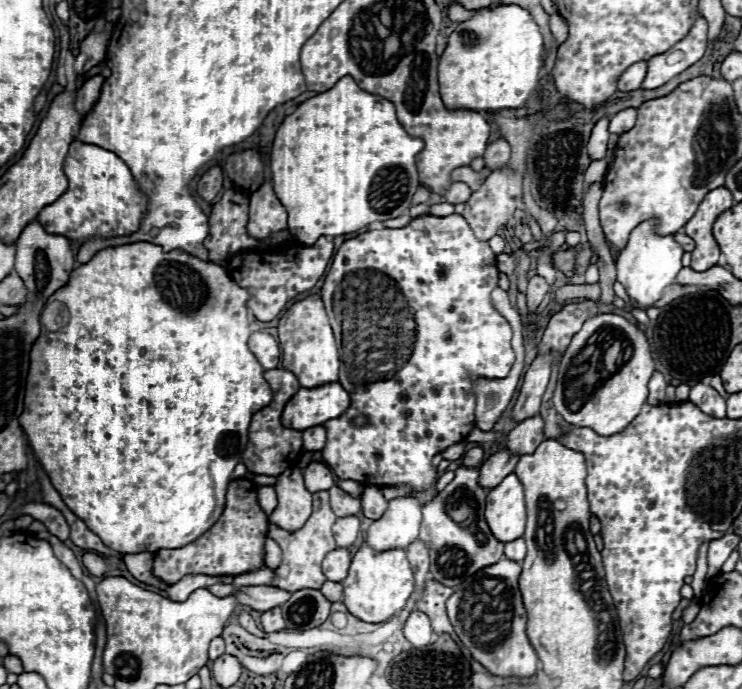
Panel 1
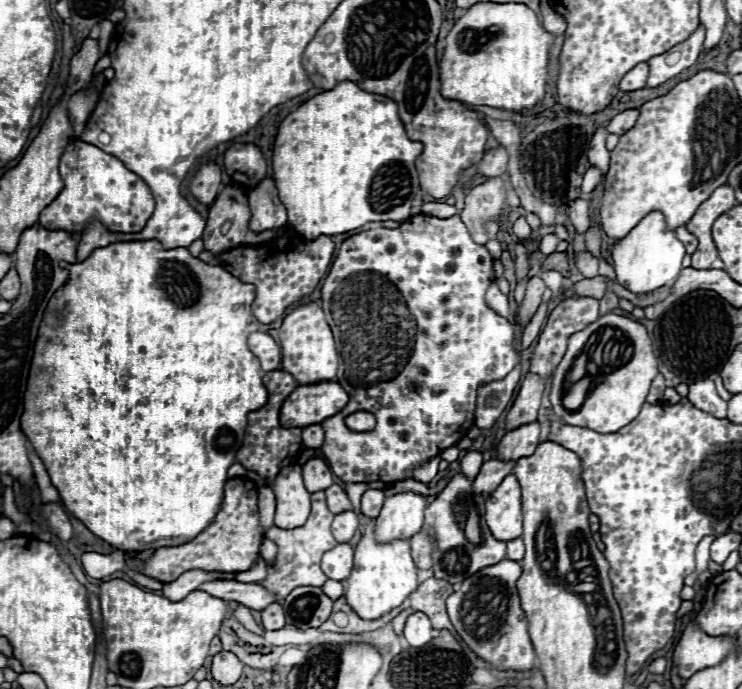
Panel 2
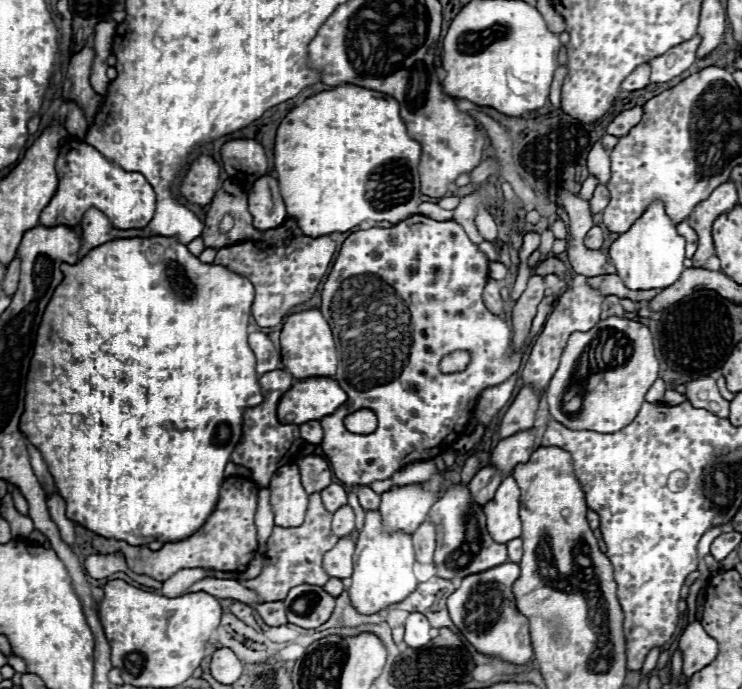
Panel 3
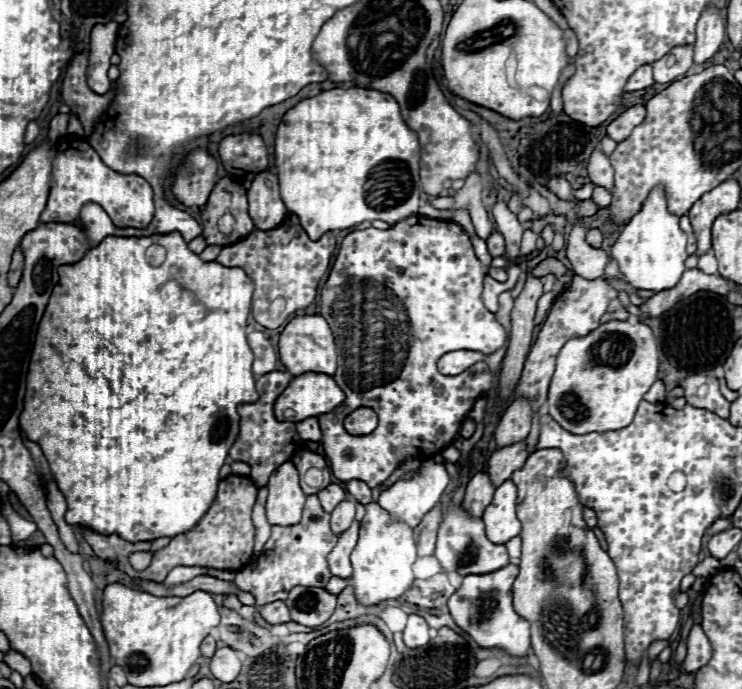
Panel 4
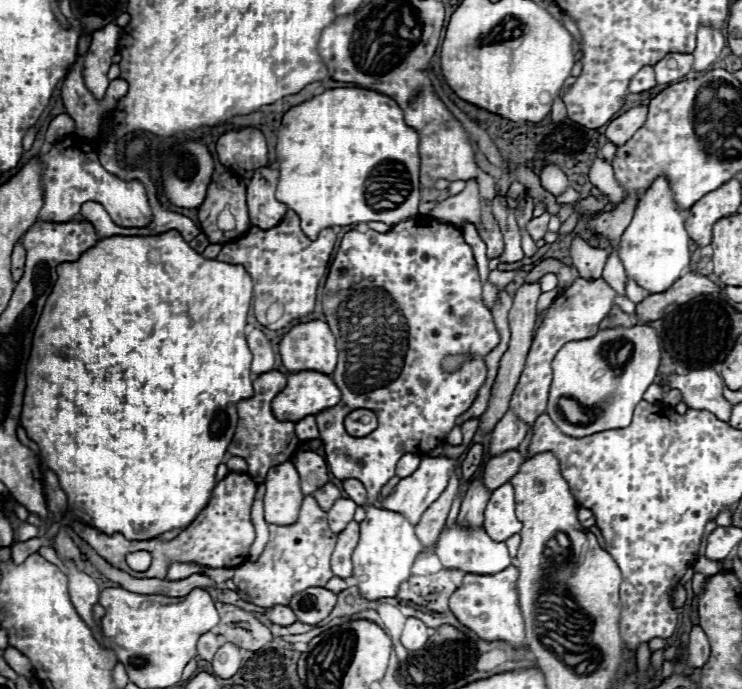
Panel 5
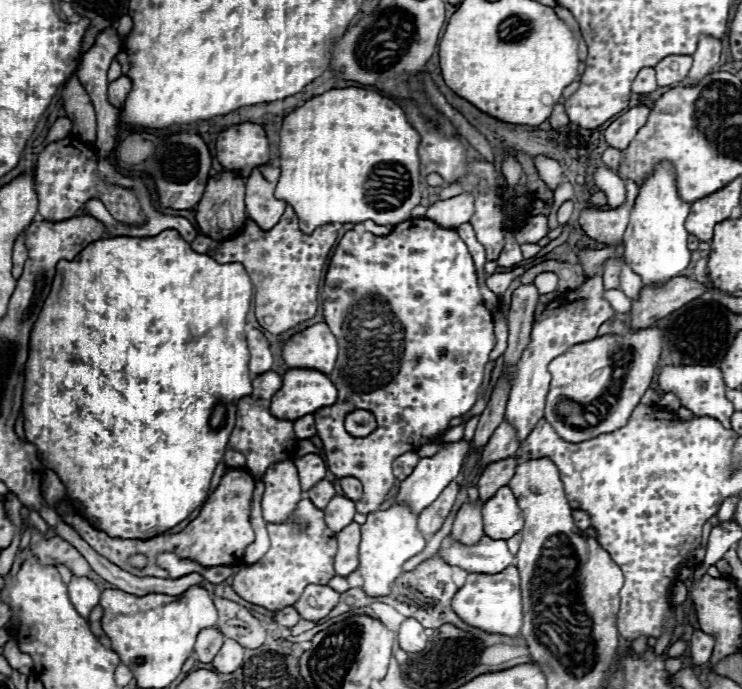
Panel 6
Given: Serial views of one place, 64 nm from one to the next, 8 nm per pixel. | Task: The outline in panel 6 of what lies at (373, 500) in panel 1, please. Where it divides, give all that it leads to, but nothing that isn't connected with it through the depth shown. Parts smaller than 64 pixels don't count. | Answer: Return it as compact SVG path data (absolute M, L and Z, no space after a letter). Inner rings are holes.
M344 476L344 478L340 478L340 486L342 486L342 490L344 490L344 494L350 498L350 500L358 500L358 498L362 498L362 484L358 482L358 478L354 478L354 476Z

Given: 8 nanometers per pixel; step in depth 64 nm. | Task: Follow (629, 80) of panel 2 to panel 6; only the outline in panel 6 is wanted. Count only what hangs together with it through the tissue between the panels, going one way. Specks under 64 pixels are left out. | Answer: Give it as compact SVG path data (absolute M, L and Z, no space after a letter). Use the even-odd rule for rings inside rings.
M642 68L632 84L632 92L636 94L650 94L654 92L658 86L656 86L656 74L654 74L654 68Z

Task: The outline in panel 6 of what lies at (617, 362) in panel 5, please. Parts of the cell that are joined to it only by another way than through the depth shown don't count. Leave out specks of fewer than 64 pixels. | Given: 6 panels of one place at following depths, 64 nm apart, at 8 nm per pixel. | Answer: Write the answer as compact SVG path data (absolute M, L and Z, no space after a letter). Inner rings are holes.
M660 328L628 332L626 336L602 336L602 338L594 338L592 342L582 342L578 346L572 346L566 354L554 358L548 366L548 370L552 374L552 382L550 382L550 392L546 398L544 418L552 424L554 432L560 438L564 438L566 442L574 442L574 444L618 430L620 426L626 424L632 410L640 404L640 398L648 390L648 386L654 378L656 364L660 360L660 352L662 352L662 330ZM616 368L626 368L626 376L620 382L620 392L616 394L616 404L610 406L610 410L606 412L604 420L600 424L596 424L592 428L572 428L572 426L562 424L560 420L554 420L554 406L558 404L558 400L568 398L568 400L574 400L574 402L580 402L582 406L586 406L586 404L592 404L596 398L600 398L604 392L610 392L612 374Z

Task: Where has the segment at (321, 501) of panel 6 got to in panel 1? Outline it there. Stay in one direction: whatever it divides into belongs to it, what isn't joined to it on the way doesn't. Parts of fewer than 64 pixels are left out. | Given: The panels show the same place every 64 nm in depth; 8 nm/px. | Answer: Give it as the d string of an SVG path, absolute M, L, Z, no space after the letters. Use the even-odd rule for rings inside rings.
M332 486L328 490L328 494L330 494L330 506L332 506L332 510L334 510L336 516L350 516L350 514L354 516L354 514L360 512L360 500L352 498L342 488Z

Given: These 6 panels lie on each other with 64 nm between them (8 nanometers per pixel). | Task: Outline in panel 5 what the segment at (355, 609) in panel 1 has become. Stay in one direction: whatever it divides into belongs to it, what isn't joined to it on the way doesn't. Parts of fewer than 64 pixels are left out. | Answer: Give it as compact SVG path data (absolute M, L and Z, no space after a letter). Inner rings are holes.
M366 508L366 520L360 522L360 542L352 554L354 560L354 576L360 576L362 582L358 590L366 600L394 598L398 586L412 574L414 558L422 552L422 542L414 534L414 524L408 522L406 516L382 510L382 508Z

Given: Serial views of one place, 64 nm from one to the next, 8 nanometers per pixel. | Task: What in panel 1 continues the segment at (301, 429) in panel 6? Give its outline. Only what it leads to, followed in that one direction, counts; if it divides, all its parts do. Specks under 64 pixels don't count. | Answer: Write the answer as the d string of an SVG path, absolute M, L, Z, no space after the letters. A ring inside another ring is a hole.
M312 426L310 430L304 430L304 448L306 450L322 450L326 444L326 430L324 426Z

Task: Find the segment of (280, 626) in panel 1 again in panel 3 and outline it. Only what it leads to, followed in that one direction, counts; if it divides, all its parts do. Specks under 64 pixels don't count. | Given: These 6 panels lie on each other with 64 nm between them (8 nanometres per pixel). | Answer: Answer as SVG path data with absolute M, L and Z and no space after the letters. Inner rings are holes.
M282 600L278 602L264 602L264 604L258 604L256 606L256 612L262 616L262 620L268 624L268 626L282 626L286 624L286 606Z

